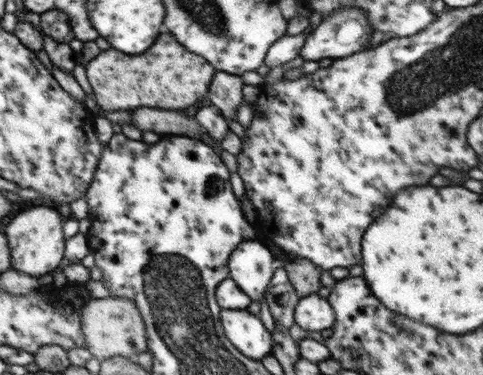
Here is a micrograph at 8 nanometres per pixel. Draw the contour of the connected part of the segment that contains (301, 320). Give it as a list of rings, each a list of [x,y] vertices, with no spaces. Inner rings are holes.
[[[311,294],[300,298],[293,313],[294,321],[301,329],[323,331],[335,323],[335,310],[327,298],[319,294]]]

